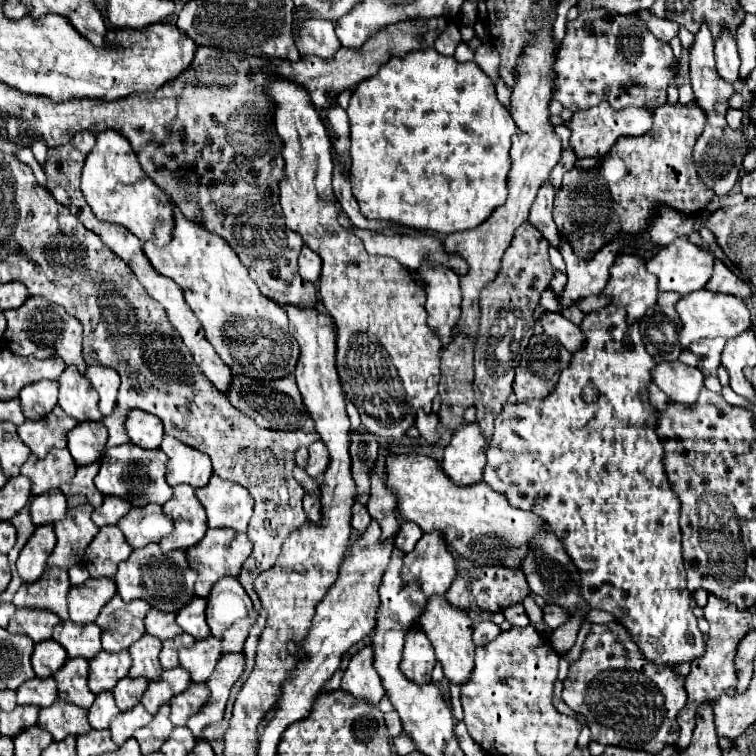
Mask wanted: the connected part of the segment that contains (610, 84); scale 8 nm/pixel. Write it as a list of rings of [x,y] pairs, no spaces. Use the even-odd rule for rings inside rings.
[[[604,8],[580,12],[576,20],[566,24],[566,36],[554,54],[554,100],[572,112],[600,102],[608,102],[616,110],[646,104],[658,108],[666,102],[670,64],[674,62],[670,44],[654,38],[636,14],[622,16]]]

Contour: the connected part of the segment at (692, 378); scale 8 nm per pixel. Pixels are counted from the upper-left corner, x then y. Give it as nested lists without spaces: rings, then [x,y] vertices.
[[[658,360],[656,370],[652,372],[654,384],[666,392],[672,402],[682,404],[686,408],[694,406],[694,400],[698,400],[698,392],[704,388],[704,376],[698,368],[686,366],[680,360],[666,362]]]

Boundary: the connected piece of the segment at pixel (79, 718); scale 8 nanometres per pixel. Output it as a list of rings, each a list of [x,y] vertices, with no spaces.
[[[56,700],[52,706],[40,710],[38,726],[46,728],[54,740],[64,740],[66,736],[78,736],[80,732],[90,730],[86,710],[70,706],[62,700]]]

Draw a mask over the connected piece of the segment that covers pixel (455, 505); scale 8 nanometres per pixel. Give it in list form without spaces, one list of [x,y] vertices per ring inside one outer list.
[[[390,454],[388,488],[396,492],[400,518],[416,522],[422,532],[440,530],[446,542],[462,558],[474,560],[474,566],[506,564],[506,568],[520,568],[530,538],[542,532],[542,528],[548,530],[548,524],[540,516],[510,506],[506,496],[502,496],[502,492],[494,492],[486,482],[478,482],[468,488],[456,486],[446,472],[442,472],[438,462],[424,454]]]

